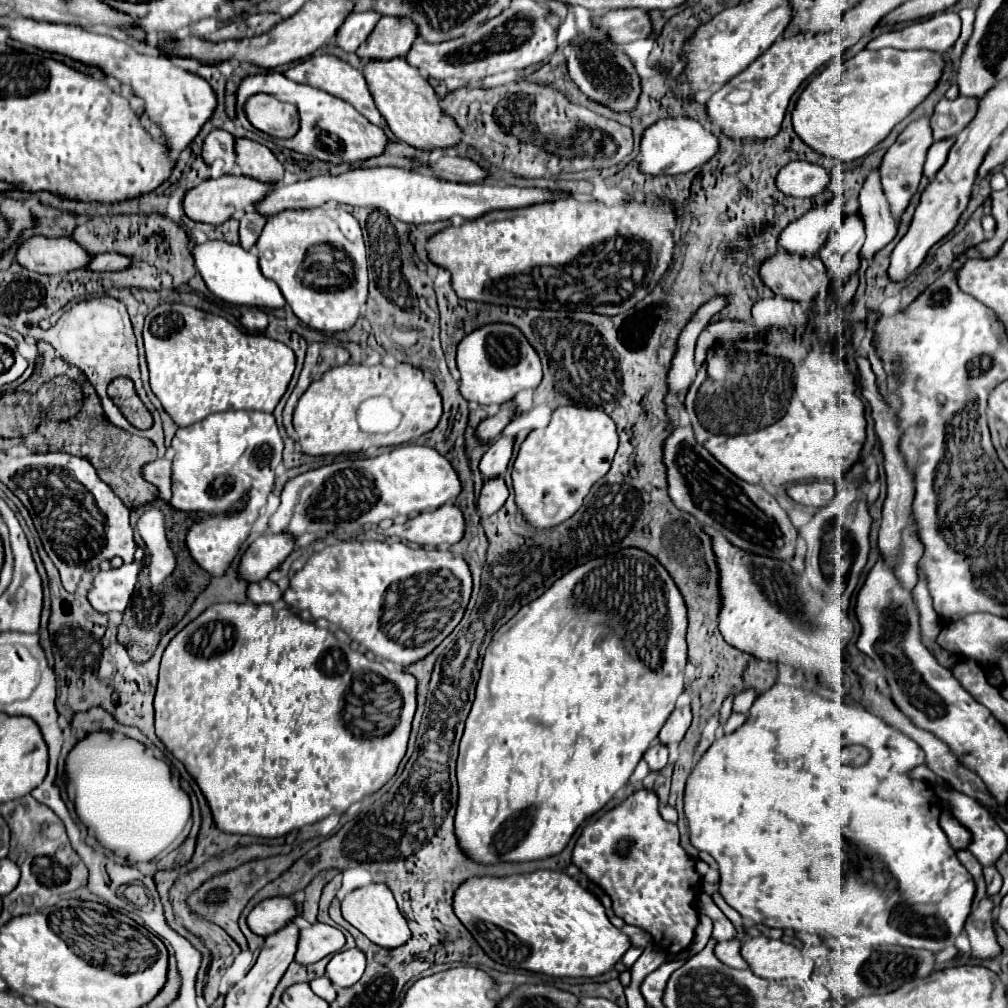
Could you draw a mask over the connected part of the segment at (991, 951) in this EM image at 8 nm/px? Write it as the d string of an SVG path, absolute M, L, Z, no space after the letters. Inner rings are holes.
M982 898L978 906L966 920L966 934L972 944L972 956L980 960L998 958L1002 948L996 942L996 932L992 924L992 910L994 904L990 898Z

